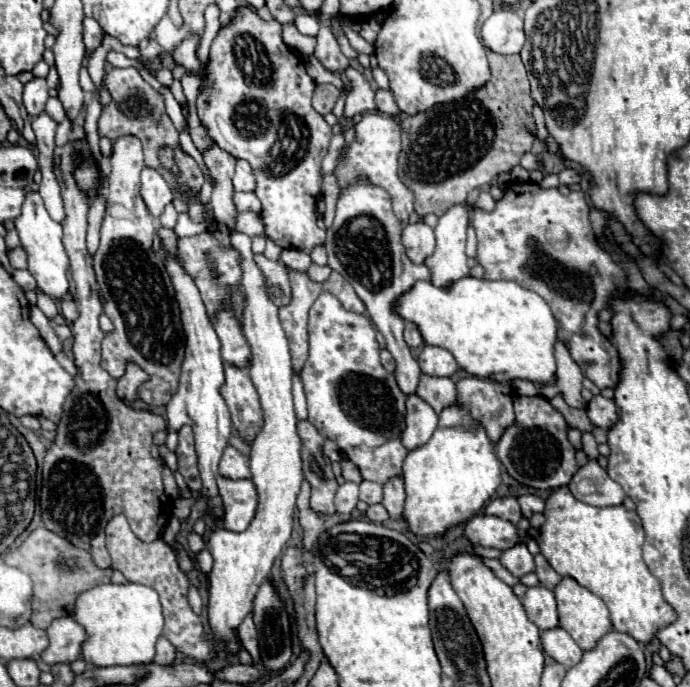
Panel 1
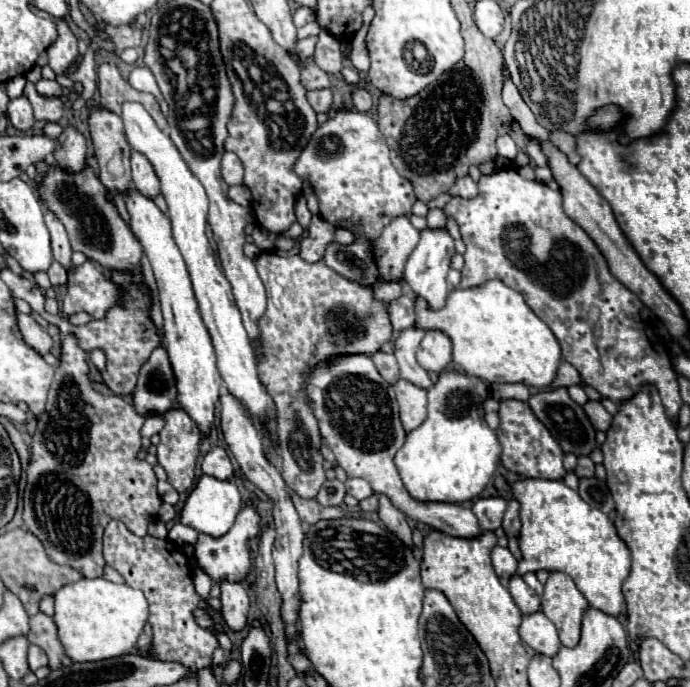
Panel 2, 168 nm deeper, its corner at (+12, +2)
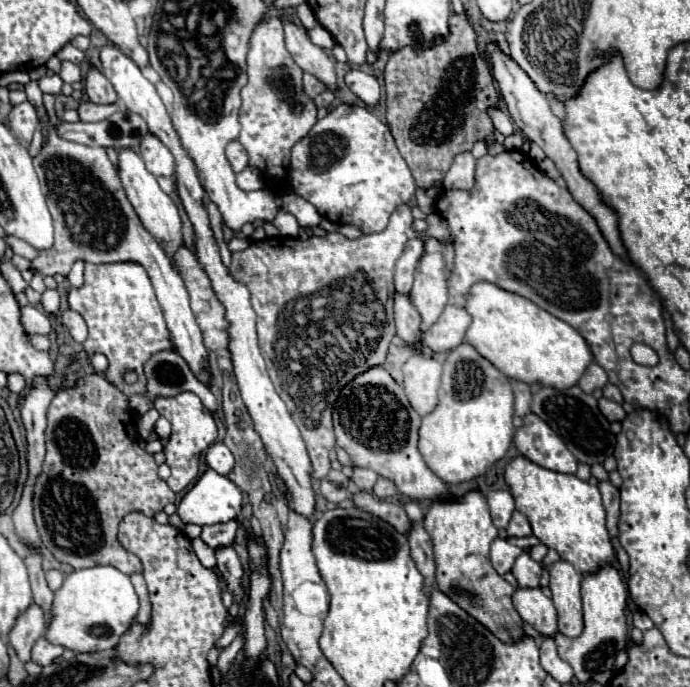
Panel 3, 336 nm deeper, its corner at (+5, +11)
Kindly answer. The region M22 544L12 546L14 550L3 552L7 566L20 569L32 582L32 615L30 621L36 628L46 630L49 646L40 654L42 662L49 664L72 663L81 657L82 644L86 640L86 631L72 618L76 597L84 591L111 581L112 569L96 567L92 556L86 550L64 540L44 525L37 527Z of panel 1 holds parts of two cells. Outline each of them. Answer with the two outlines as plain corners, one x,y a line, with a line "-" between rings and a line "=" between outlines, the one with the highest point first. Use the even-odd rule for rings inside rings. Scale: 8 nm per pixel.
44,525
37,527
22,544
12,546
14,550
3,552
7,566
20,569
32,582
32,615
30,621
36,628
47,630
56,618
72,616
76,597
84,591
111,581
112,569
96,567
92,556
86,550
64,540
55,532
47,530
=
71,616
53,620
46,630
49,646
40,654
42,662
49,664
72,663
81,657
82,644
86,640
86,631

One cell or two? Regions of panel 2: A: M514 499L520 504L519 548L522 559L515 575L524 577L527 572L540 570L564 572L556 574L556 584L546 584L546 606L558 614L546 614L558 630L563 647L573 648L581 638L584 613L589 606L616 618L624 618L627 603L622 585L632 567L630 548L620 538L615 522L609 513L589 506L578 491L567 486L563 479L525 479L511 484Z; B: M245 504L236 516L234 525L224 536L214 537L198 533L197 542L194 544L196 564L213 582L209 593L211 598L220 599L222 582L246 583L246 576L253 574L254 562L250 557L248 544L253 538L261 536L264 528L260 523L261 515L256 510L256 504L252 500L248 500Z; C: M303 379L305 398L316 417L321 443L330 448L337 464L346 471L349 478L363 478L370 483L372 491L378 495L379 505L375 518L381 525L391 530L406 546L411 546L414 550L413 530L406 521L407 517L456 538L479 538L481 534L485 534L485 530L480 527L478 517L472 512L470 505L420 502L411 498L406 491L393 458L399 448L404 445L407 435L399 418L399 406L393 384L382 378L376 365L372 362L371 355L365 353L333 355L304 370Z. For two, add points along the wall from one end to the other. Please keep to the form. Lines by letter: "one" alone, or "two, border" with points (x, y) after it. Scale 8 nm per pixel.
A: two, border (564, 574), (571, 579), (589, 605)
B: one
C: two, border (378, 495), (383, 493), (407, 516)

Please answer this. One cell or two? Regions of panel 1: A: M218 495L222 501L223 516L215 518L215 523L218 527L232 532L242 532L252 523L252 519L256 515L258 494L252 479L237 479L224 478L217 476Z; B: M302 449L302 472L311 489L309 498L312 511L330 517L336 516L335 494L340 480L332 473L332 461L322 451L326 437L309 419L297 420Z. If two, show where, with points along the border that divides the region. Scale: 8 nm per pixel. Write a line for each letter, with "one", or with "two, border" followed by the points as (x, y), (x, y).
A: one
B: one

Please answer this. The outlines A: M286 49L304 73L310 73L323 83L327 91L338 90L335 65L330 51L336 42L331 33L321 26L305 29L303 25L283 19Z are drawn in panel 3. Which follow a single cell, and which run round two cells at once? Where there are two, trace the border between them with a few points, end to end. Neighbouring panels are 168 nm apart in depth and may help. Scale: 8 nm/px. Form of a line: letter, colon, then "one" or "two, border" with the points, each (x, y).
A: two, border (306, 29), (306, 35), (311, 41), (329, 51)

